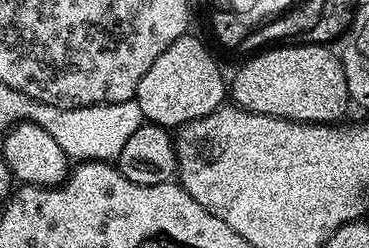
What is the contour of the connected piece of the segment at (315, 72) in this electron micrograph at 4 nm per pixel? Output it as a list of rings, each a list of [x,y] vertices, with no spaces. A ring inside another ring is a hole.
[[[305,42],[295,43],[293,46],[274,46],[269,50],[263,50],[257,54],[251,55],[250,60],[238,73],[235,74],[234,80],[229,81],[228,92],[232,97],[234,96],[233,103],[244,109],[245,112],[255,112],[256,114],[264,114],[265,116],[275,116],[281,120],[296,120],[300,124],[334,124],[346,112],[346,107],[351,107],[352,101],[350,95],[348,94],[348,82],[346,81],[346,75],[342,69],[342,61],[337,55],[334,56],[330,53],[331,49],[329,47],[323,46],[321,44],[308,44]]]

